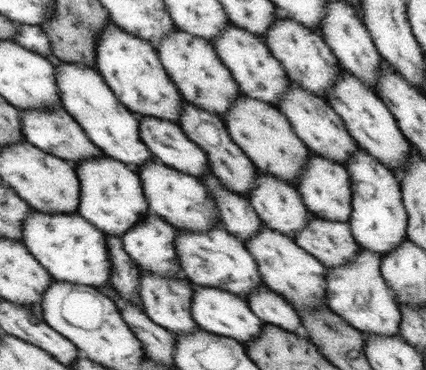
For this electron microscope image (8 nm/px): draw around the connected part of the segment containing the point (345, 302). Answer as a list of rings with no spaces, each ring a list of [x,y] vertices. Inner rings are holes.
[[[361,246],[356,256],[347,263],[327,268],[327,305],[365,336],[399,336],[401,310],[393,288],[382,276],[381,262],[382,258],[377,252]]]

